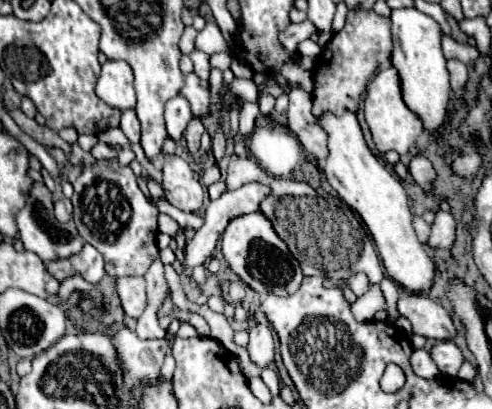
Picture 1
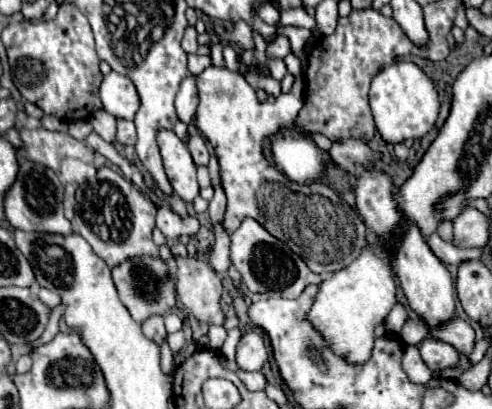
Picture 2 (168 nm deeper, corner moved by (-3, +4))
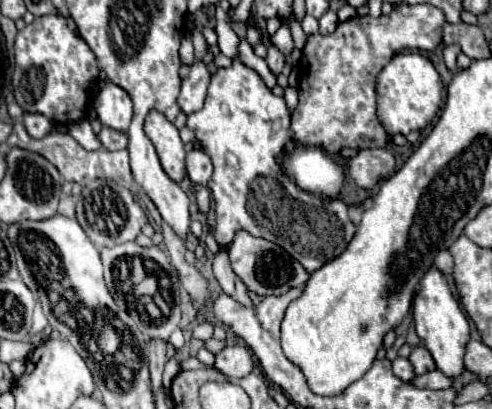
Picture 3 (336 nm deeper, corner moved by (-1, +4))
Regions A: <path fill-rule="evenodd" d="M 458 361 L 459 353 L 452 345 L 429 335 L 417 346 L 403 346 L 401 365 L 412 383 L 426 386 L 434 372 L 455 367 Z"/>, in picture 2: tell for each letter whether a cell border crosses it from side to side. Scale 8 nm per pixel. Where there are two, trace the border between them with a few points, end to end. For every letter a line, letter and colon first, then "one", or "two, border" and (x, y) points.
A: two, border (417, 346), (423, 362), (433, 372)

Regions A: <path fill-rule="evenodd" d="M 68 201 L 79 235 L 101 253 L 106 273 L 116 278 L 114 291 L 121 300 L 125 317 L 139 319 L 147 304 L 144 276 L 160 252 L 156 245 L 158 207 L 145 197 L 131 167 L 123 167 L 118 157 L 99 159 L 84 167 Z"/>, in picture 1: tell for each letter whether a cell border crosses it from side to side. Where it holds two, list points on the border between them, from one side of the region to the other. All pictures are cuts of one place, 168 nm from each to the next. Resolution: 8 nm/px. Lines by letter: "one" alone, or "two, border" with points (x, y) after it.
A: two, border (143, 276), (121, 275), (116, 278)

